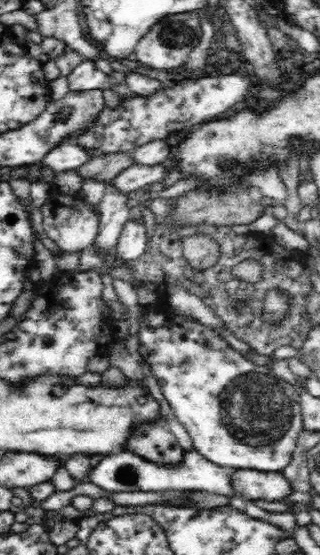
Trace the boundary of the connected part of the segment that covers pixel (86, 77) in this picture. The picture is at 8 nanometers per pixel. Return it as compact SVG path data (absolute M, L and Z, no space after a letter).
M87 58L73 67L73 71L68 75L68 83L69 89L76 91L114 90L127 84L123 73L105 73L95 67L94 60Z

